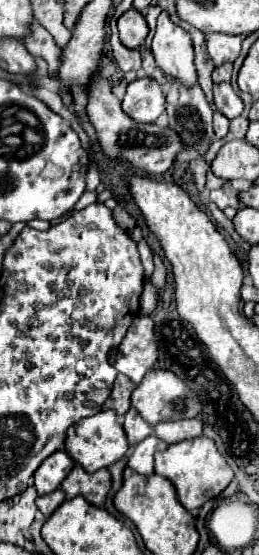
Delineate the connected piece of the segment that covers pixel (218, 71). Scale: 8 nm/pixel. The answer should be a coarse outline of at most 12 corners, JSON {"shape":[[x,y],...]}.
{"shape":[[232,63],[216,67],[212,73],[214,83],[230,81]]}

